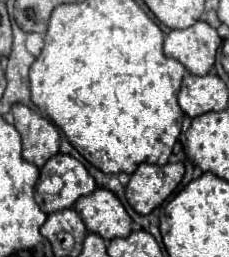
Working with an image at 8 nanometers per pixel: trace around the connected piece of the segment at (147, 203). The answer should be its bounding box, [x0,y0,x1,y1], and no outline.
[125,164,183,214]

